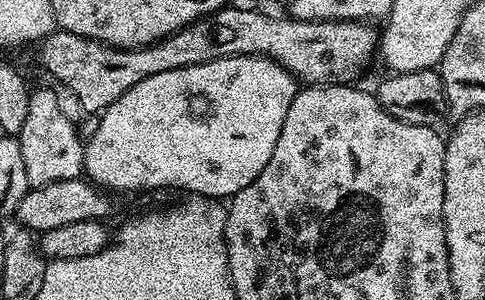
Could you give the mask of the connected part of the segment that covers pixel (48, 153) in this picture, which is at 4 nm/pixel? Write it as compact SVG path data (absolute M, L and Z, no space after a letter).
M41 87L30 94L27 119L23 122L19 138L30 188L82 178L85 169L83 135L81 139L80 133L73 128L72 121L65 116L55 92Z

